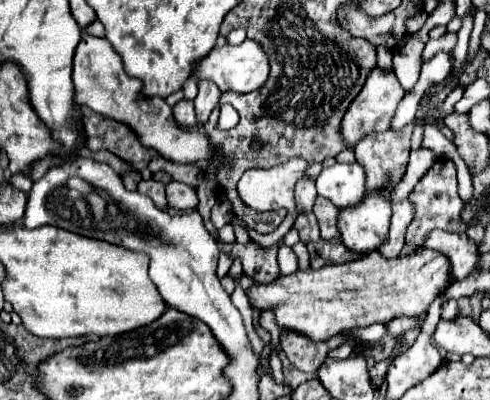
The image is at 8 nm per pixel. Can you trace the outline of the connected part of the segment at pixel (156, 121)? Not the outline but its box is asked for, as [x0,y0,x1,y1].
[72,35,212,163]

